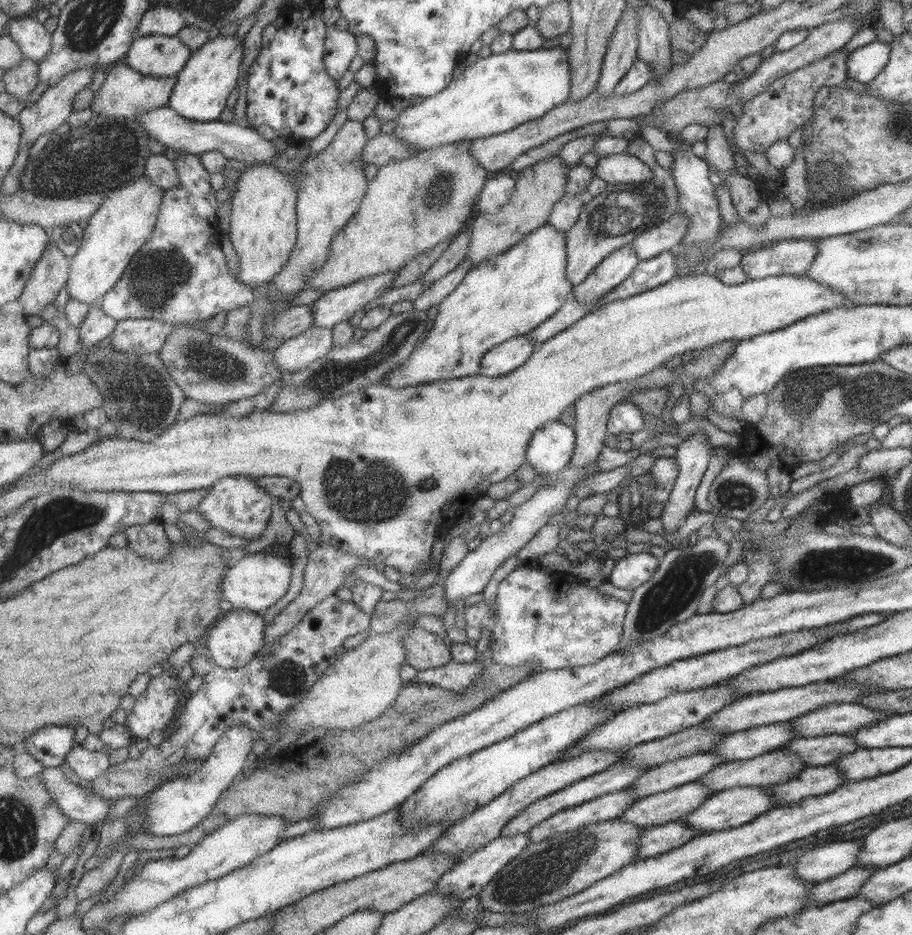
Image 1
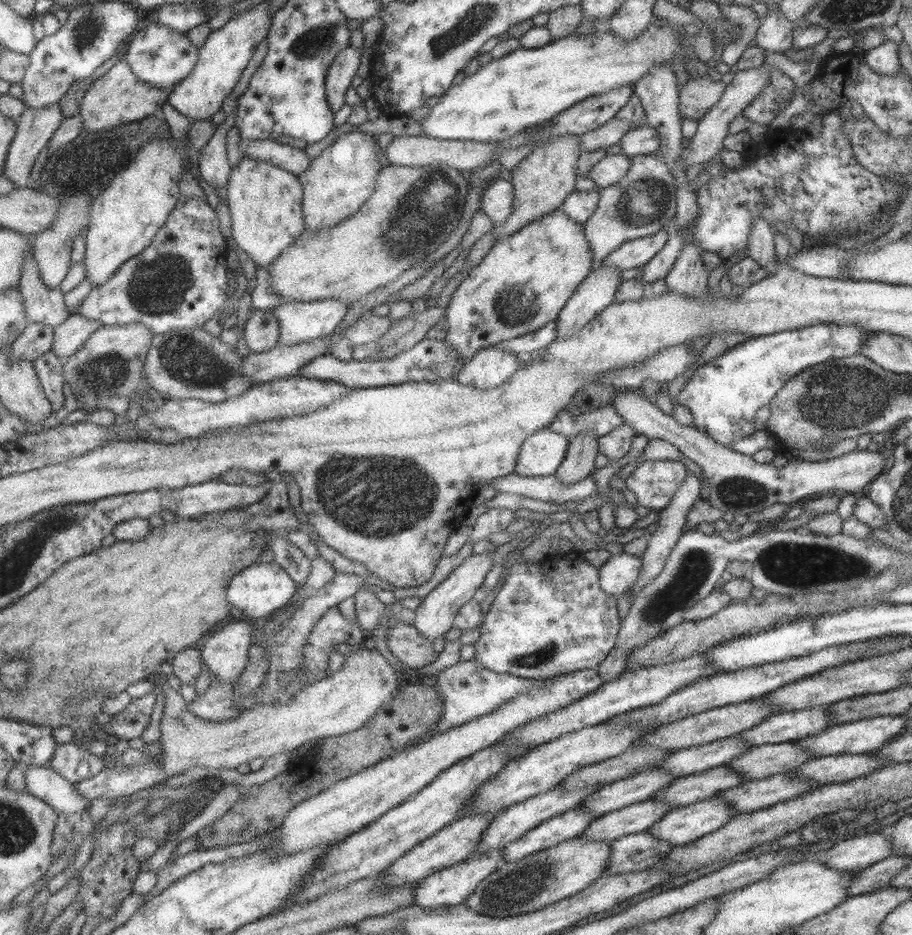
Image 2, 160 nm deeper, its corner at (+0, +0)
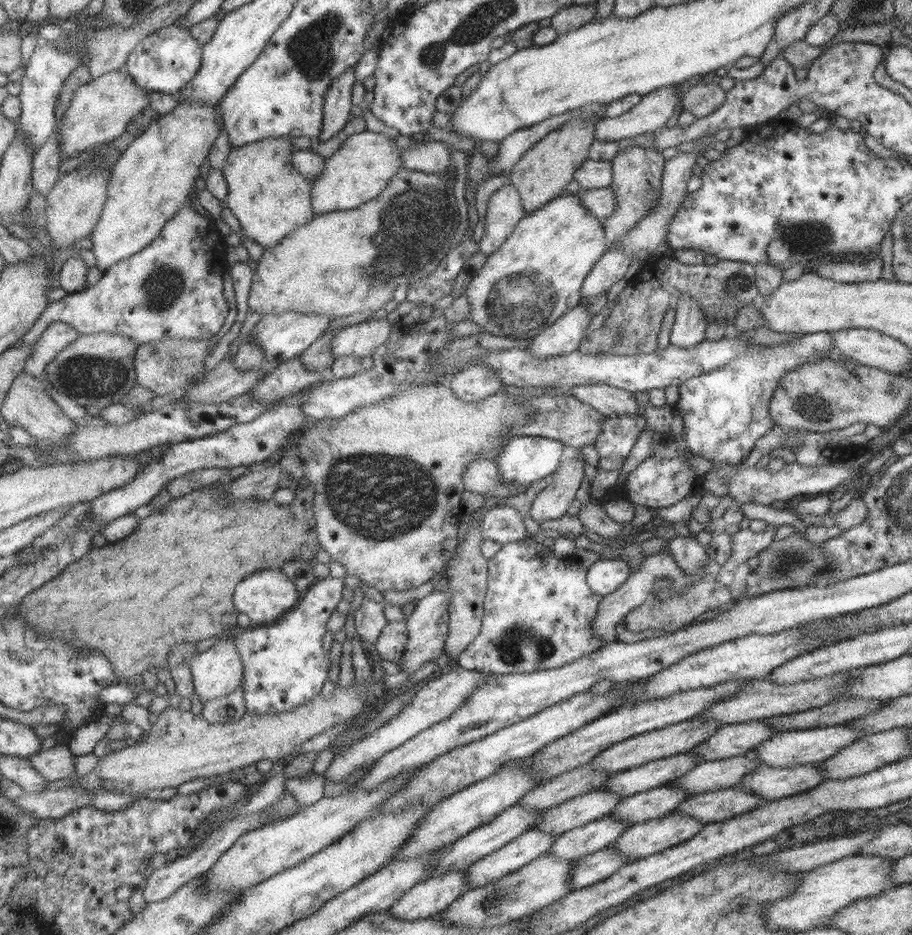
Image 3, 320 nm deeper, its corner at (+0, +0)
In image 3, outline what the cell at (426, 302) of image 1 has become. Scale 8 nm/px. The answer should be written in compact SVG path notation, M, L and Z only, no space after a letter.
M506 184L495 190L486 202L484 233L478 242L478 256L485 257L499 248L523 215L524 208L513 185Z

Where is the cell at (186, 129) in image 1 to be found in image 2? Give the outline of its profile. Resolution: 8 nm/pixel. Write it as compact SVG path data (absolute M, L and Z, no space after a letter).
M255 138L249 141L243 157L269 161L295 175L305 172L309 166L310 159L299 148L289 146L289 144L277 143L274 139Z

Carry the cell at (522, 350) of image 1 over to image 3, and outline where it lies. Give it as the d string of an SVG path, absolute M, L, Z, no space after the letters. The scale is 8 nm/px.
M467 365L446 383L461 402L479 402L503 387L501 381L479 365Z

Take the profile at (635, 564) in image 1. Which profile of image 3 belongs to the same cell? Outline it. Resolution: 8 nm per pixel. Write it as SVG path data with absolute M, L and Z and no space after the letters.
M596 560L586 570L586 583L593 594L603 596L619 588L629 575L629 567L622 560Z

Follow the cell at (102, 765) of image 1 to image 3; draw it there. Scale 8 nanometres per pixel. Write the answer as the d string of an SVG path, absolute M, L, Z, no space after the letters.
M59 739L56 746L50 749L39 749L28 759L33 768L36 768L49 782L53 782L61 778L72 778L75 772L73 755L75 754L70 749L69 743Z

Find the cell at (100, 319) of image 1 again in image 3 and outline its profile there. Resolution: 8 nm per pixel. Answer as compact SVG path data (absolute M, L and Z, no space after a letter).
M66 322L51 323L35 343L33 356L27 360L24 372L33 375L35 379L43 379L46 367L81 335L75 327Z

